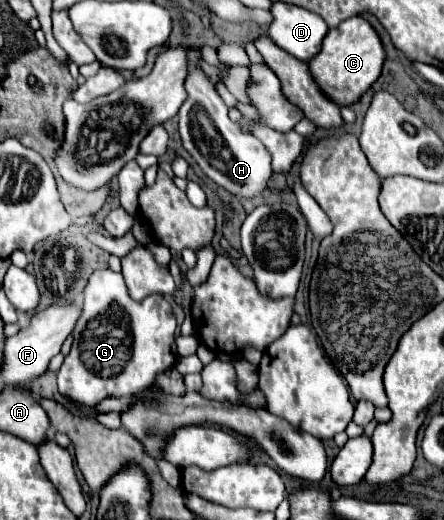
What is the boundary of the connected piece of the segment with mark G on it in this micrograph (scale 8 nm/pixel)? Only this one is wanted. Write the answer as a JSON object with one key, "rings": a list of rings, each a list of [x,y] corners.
{"rings":[[[112,269],[94,271],[84,289],[84,309],[72,333],[74,335],[72,351],[66,355],[58,371],[58,391],[80,405],[94,407],[106,397],[122,397],[148,389],[160,371],[176,363],[174,331],[176,331],[176,317],[166,297],[154,295],[146,297],[146,301],[136,303],[126,293],[122,273],[114,273]]]}

